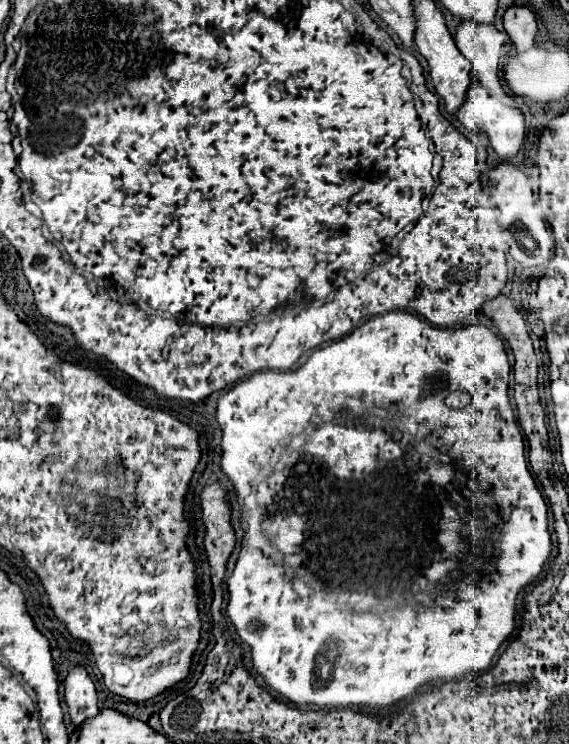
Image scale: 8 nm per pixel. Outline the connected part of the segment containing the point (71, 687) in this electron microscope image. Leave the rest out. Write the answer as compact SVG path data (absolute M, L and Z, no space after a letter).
M82 666L74 668L68 678L66 678L66 690L64 690L64 700L68 706L70 722L74 726L84 724L84 720L92 718L98 714L98 696L94 682L86 674Z

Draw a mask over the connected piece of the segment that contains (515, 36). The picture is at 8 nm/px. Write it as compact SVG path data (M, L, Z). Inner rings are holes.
M510 6L504 12L504 30L508 32L510 40L516 44L518 52L526 52L528 48L532 48L536 42L536 18L534 14L526 8L526 6Z

